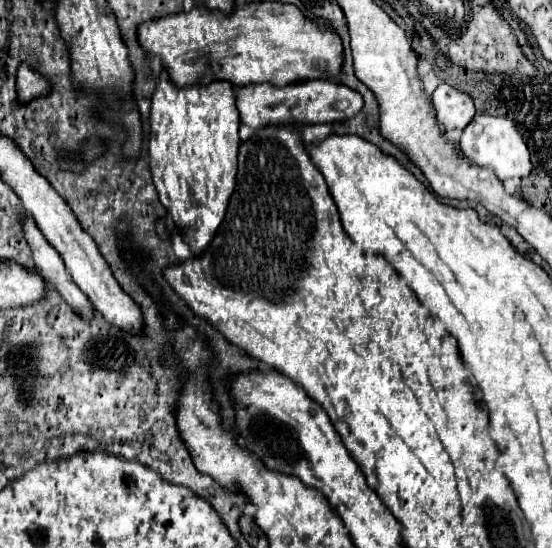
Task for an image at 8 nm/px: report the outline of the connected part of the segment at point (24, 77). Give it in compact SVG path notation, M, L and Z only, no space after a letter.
M24 64L24 66L20 66L20 70L16 74L16 90L18 90L22 102L30 102L32 98L46 94L50 90L50 84L38 72L32 72L28 68L28 64Z

